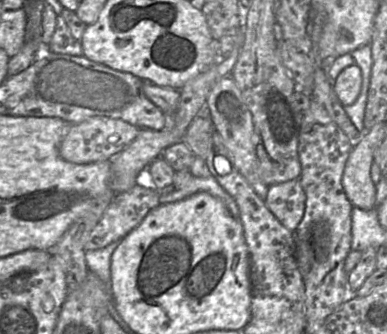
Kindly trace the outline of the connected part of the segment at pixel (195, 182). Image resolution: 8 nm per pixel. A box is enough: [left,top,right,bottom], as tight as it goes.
[160,175,239,220]

